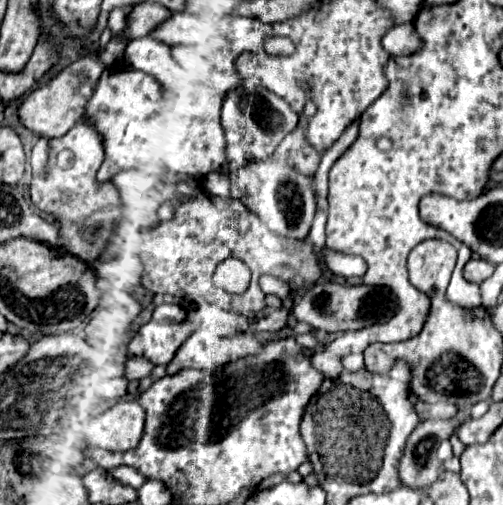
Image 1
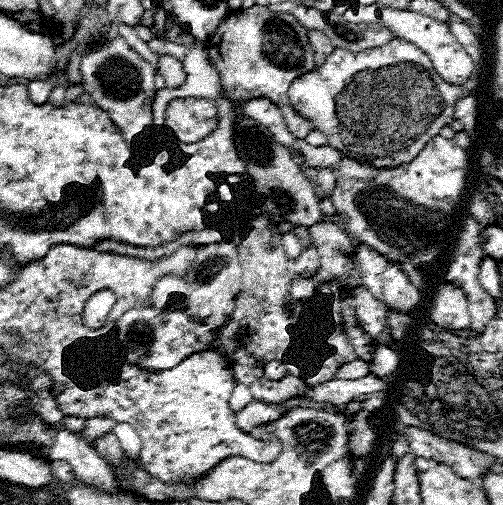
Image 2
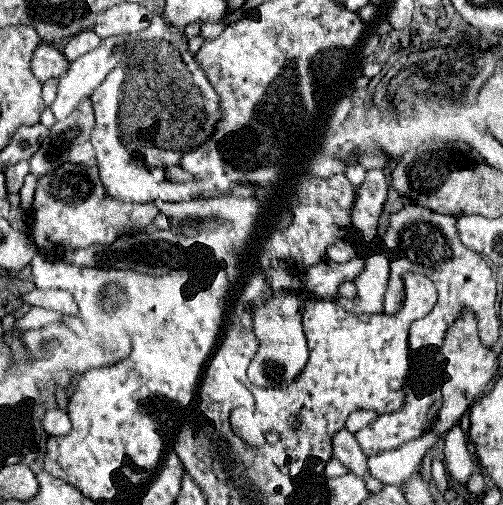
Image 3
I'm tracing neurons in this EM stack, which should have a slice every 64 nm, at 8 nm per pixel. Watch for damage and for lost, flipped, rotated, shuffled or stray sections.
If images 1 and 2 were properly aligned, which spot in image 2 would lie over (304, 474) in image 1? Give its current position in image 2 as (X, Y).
(449, 129)

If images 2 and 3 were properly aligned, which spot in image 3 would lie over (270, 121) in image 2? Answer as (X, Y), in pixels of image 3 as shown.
(137, 229)

